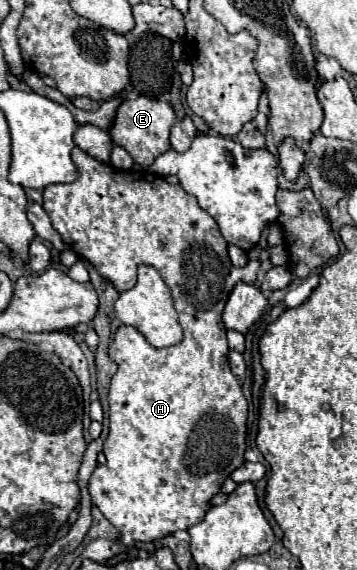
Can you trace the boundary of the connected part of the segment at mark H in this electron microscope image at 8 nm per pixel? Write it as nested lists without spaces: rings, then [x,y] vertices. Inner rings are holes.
[[[73,147],[73,153],[71,153],[71,159],[79,171],[79,177],[69,183],[69,185],[47,185],[43,189],[43,209],[47,211],[51,223],[53,223],[53,229],[61,235],[63,243],[73,249],[79,257],[87,259],[97,271],[101,277],[109,279],[115,287],[133,287],[135,283],[135,271],[139,265],[151,265],[155,267],[161,277],[165,279],[167,287],[171,289],[171,295],[173,295],[173,301],[175,301],[175,309],[177,309],[177,315],[179,315],[179,323],[183,327],[183,341],[173,345],[173,347],[165,347],[165,349],[155,349],[151,347],[145,337],[131,325],[121,325],[117,331],[115,331],[115,337],[113,341],[109,343],[109,357],[119,365],[117,373],[113,375],[111,379],[111,387],[109,387],[109,435],[105,439],[105,445],[103,445],[103,453],[107,457],[107,463],[105,465],[99,465],[93,475],[91,475],[91,481],[89,481],[89,493],[91,493],[91,501],[93,505],[99,507],[99,511],[107,517],[107,521],[111,521],[119,531],[121,531],[121,543],[123,545],[131,545],[135,541],[155,541],[155,539],[161,539],[165,535],[171,535],[173,531],[177,529],[189,529],[191,525],[199,523],[205,515],[205,511],[209,509],[209,499],[213,495],[219,493],[223,481],[241,465],[245,463],[243,459],[243,453],[245,453],[245,433],[247,433],[247,427],[245,427],[245,421],[247,421],[247,401],[241,393],[241,383],[239,379],[231,373],[229,369],[229,361],[227,361],[227,353],[229,353],[229,347],[227,347],[227,337],[225,337],[225,325],[221,321],[221,313],[223,313],[223,307],[227,303],[227,297],[231,293],[231,289],[235,287],[235,283],[239,281],[247,281],[251,279],[251,283],[255,283],[257,279],[257,273],[259,273],[259,253],[261,249],[259,247],[253,247],[249,251],[249,259],[247,259],[247,265],[245,267],[233,267],[233,263],[229,261],[229,255],[227,255],[227,243],[215,223],[215,219],[203,211],[197,203],[197,199],[193,195],[189,195],[181,185],[171,185],[167,183],[163,177],[155,175],[155,173],[149,173],[149,171],[121,171],[121,169],[113,169],[113,165],[109,163],[103,163],[103,161],[97,161],[93,157],[89,157],[85,151],[81,151],[79,147]],[[191,453],[197,455],[197,461],[199,463],[209,463],[209,467],[213,469],[201,469],[201,471],[191,471],[191,465],[189,465],[189,457]]]

